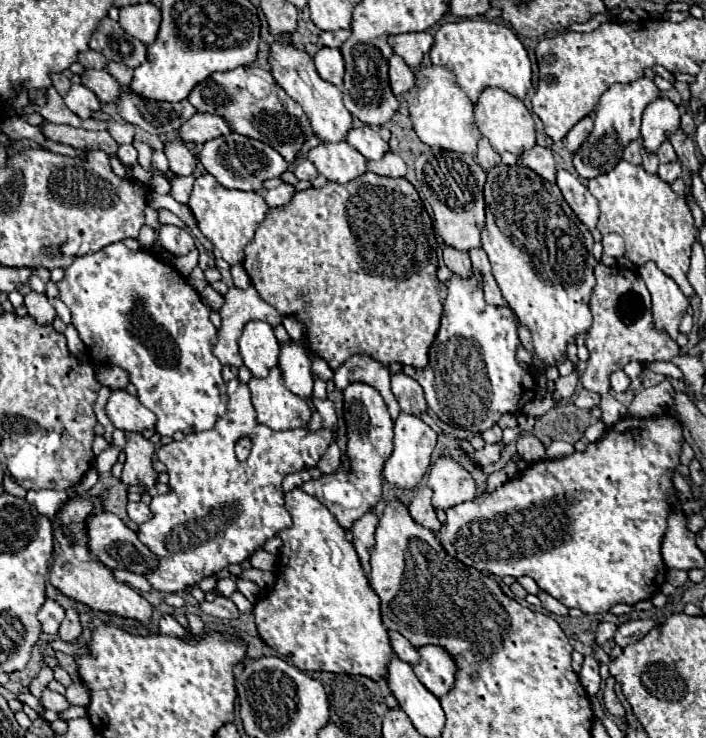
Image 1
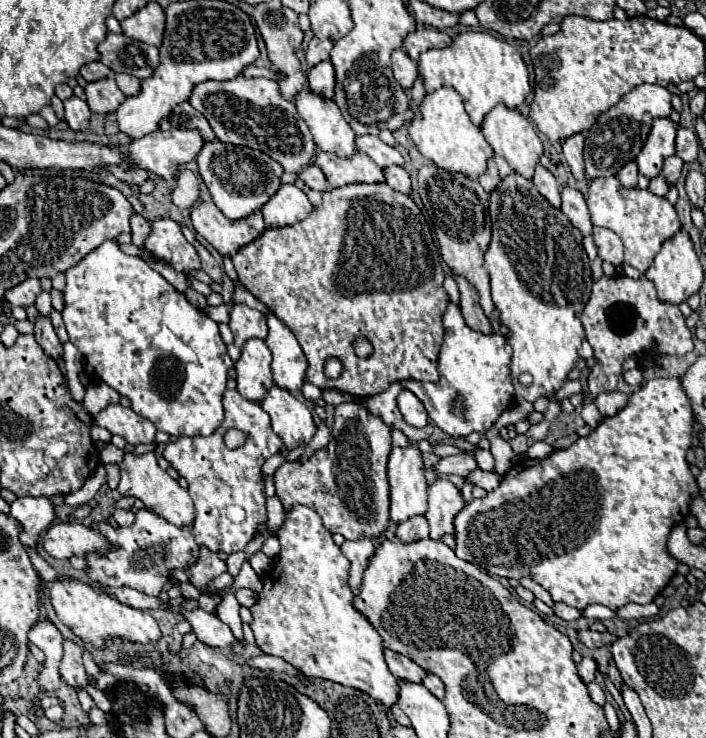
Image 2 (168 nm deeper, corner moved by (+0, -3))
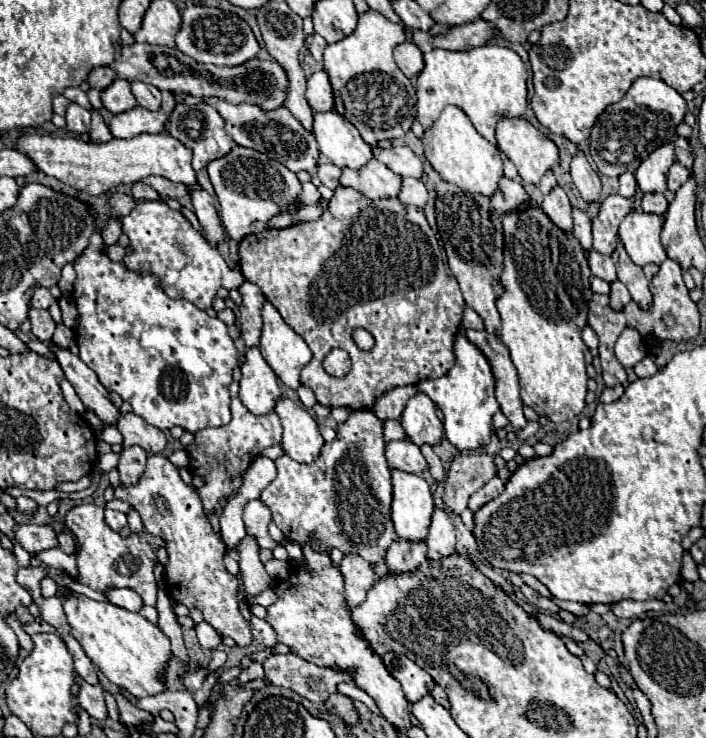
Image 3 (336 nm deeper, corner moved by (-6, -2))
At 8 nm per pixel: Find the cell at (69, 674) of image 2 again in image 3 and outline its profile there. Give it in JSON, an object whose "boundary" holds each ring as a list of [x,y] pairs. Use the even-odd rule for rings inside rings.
{"boundary":[[[77,677],[77,683],[81,685],[81,691],[79,691],[79,695],[77,695],[79,705],[81,705],[93,719],[105,721],[105,719],[107,719],[107,707],[105,707],[103,687],[87,685],[81,677]]]}

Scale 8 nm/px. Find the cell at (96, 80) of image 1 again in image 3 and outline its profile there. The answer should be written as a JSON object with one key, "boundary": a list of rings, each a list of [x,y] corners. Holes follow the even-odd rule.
{"boundary":[[[115,79],[105,91],[101,91],[101,99],[111,113],[123,113],[137,107],[137,99],[131,93],[131,85],[125,79]]]}

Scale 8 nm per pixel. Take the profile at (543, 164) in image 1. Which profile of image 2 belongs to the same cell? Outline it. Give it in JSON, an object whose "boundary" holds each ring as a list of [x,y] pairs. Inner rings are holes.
{"boundary":[[[537,164],[535,174],[533,174],[533,182],[539,188],[539,192],[555,206],[561,206],[561,196],[559,196],[559,184],[555,180],[555,176],[541,164]]]}

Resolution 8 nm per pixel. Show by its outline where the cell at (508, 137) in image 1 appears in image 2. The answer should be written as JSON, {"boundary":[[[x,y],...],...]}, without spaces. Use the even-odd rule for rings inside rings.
{"boundary":[[[497,104],[485,116],[485,120],[481,124],[481,132],[483,132],[485,140],[489,142],[489,146],[493,148],[493,152],[503,156],[515,172],[519,172],[519,174],[523,174],[527,178],[533,176],[533,170],[535,170],[537,162],[539,162],[539,156],[543,154],[543,146],[541,146],[541,138],[537,136],[535,128],[531,126],[531,122],[519,110],[507,108],[505,104]]]}

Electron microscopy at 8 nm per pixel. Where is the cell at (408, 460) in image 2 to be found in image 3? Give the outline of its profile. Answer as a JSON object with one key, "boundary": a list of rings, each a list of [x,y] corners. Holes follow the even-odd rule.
{"boundary":[[[391,471],[391,477],[393,477],[391,519],[399,541],[425,543],[431,515],[435,509],[427,481],[405,471]]]}

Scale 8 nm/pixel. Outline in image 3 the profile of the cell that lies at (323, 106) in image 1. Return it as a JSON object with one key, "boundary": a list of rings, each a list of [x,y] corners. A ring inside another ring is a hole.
{"boundary":[[[337,111],[313,113],[313,133],[319,151],[329,157],[337,167],[361,169],[373,157],[373,147],[367,145],[359,131]]]}

